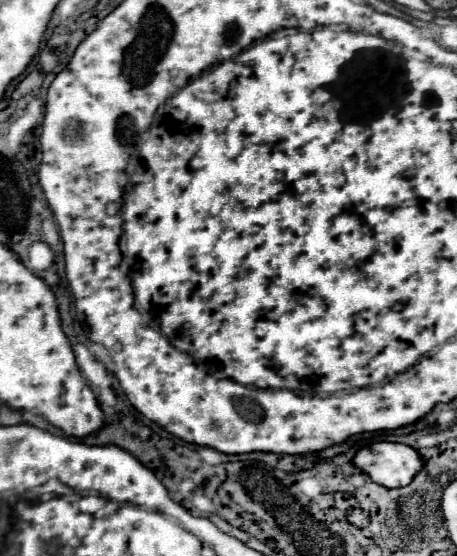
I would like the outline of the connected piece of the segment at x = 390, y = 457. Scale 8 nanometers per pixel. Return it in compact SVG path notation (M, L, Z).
M376 442L362 448L354 456L354 466L366 472L380 486L402 488L408 486L412 478L422 470L424 458L418 450L406 444Z

